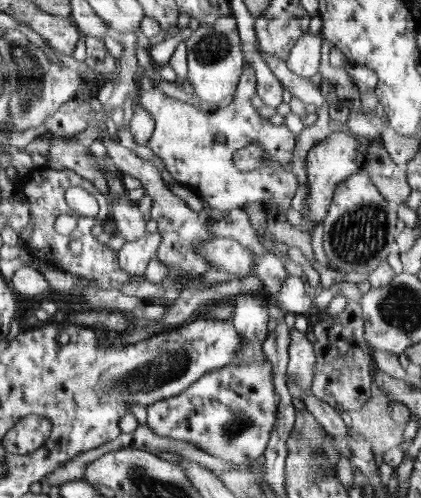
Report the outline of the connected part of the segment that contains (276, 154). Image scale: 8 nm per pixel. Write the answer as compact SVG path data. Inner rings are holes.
M248 62L234 97L212 113L204 113L190 106L188 102L170 97L163 92L160 85L152 90L140 91L137 95L140 105L154 117L155 130L148 140L148 148L164 162L164 167L175 181L196 190L207 210L248 209L257 204L286 215L296 194L298 180L292 174L290 164L295 136L286 125L272 124L268 118L262 118L258 114L252 106L252 96L256 92L255 70ZM218 134L224 134L224 144L216 142ZM250 144L262 146L270 162L280 163L282 167L275 169L264 163L262 167L254 168L254 171L238 170L234 167L234 152Z

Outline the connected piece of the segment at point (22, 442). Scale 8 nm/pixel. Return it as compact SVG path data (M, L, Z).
M31 414L15 422L15 426L6 434L3 446L14 456L26 455L40 449L50 436L51 425L48 418Z

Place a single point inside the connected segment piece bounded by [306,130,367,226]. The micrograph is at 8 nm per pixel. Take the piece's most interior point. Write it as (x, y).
(331, 161)

